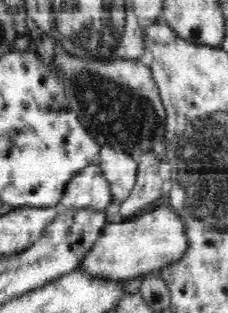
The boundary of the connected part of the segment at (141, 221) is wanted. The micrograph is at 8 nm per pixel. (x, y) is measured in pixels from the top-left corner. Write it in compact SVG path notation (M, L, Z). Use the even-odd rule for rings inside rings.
M164 198L134 218L118 223L108 222L78 268L96 278L128 281L138 275L157 273L164 266L177 262L186 253L186 249L188 243L186 243L184 222Z

